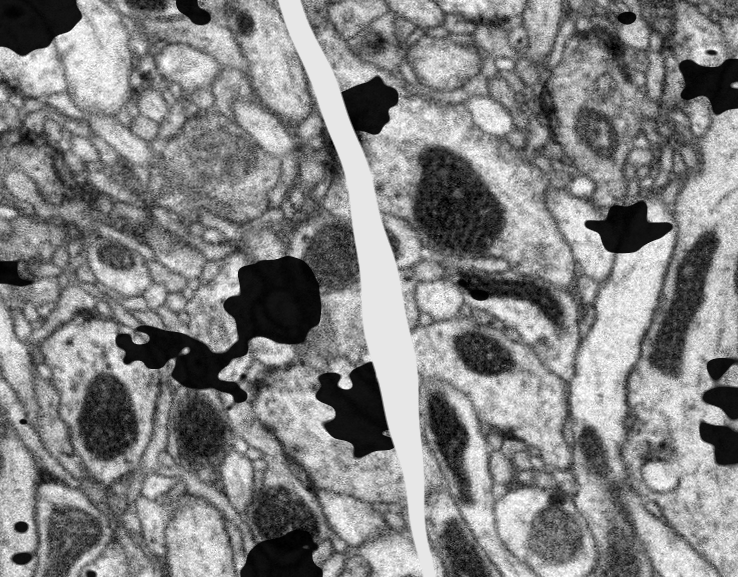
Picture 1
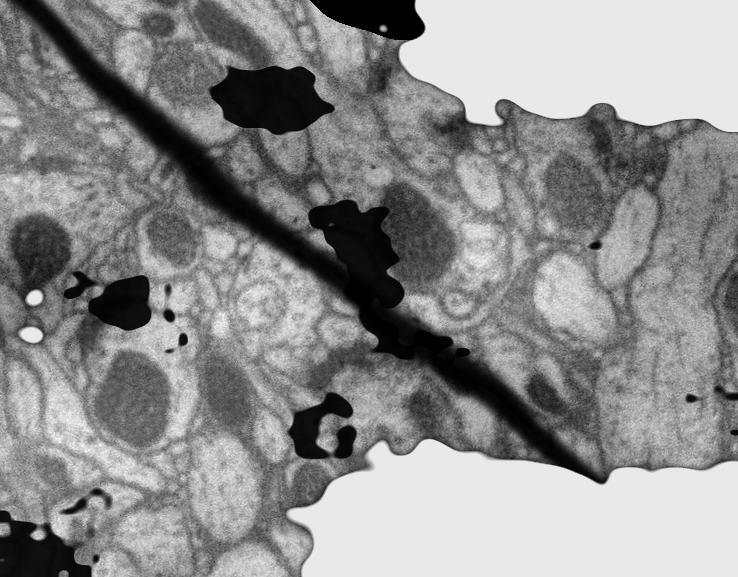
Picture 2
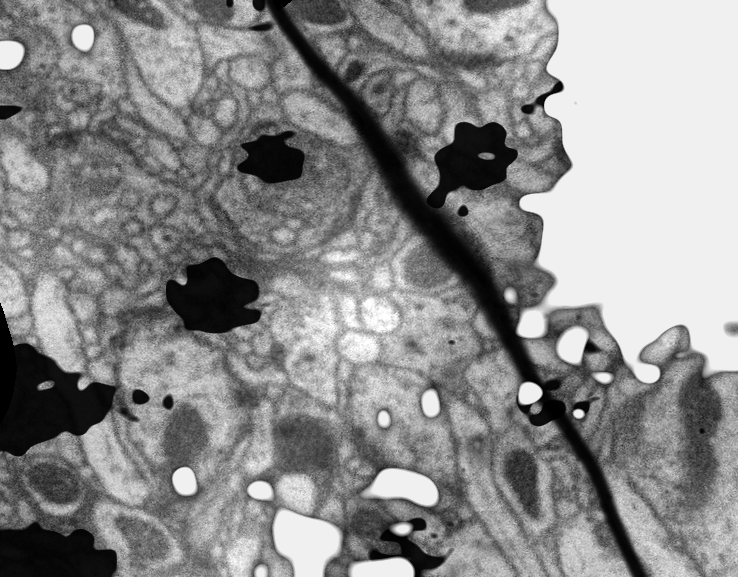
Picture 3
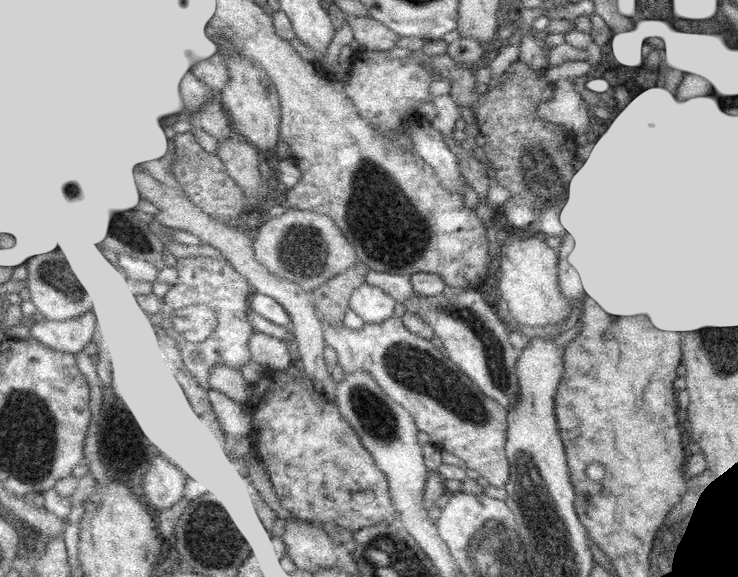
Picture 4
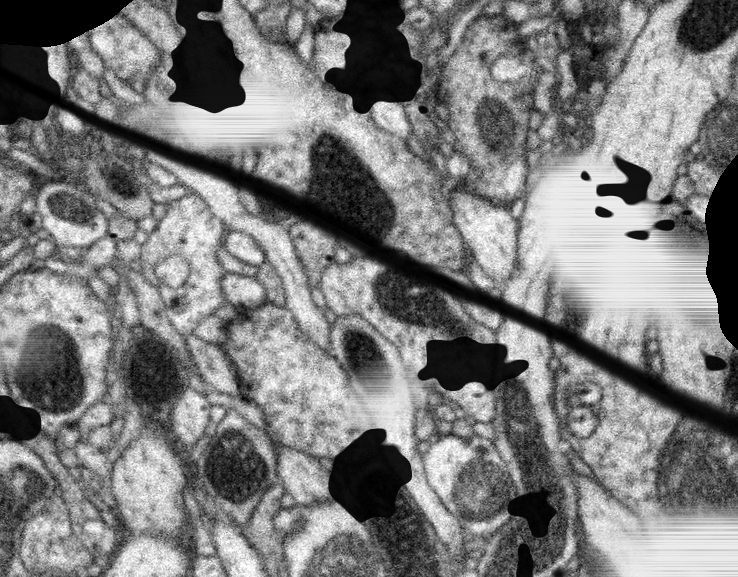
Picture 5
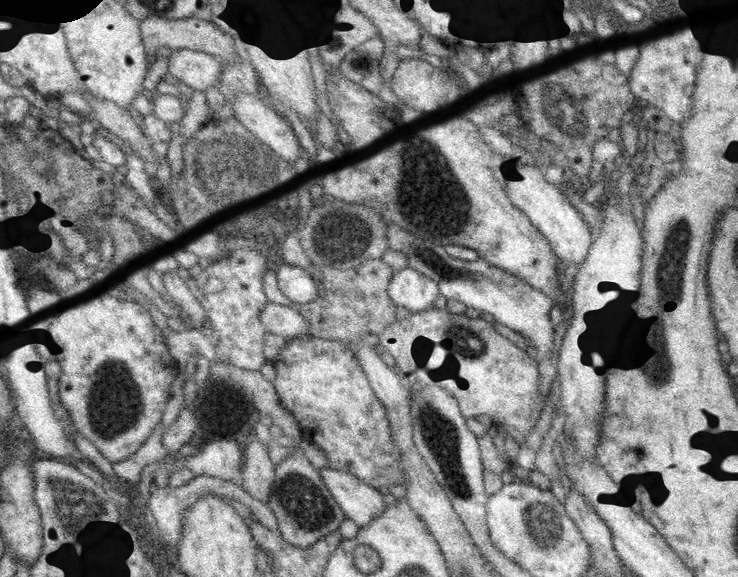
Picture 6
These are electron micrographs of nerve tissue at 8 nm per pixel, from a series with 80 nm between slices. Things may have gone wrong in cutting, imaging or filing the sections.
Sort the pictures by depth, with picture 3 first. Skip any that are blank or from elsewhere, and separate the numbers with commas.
3, 6, 1, 5, 4, 2

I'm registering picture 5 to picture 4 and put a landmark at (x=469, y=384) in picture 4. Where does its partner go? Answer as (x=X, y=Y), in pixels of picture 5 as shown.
(x=464, y=311)

